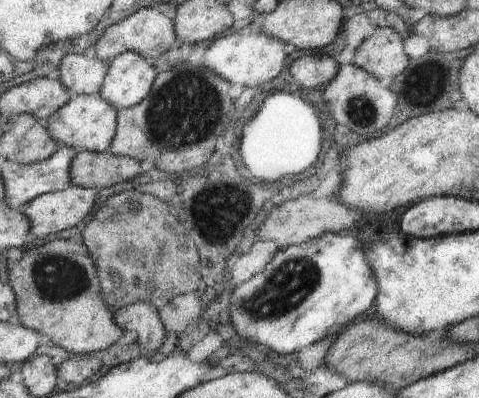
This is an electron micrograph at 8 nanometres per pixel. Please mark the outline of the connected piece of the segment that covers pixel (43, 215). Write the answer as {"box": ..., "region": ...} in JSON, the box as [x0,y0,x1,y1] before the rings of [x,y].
{"box":[23,185,104,237],"region":[[[70,185],[29,201],[23,210],[28,216],[32,237],[46,237],[80,225],[103,196],[104,192],[98,189]]]}

